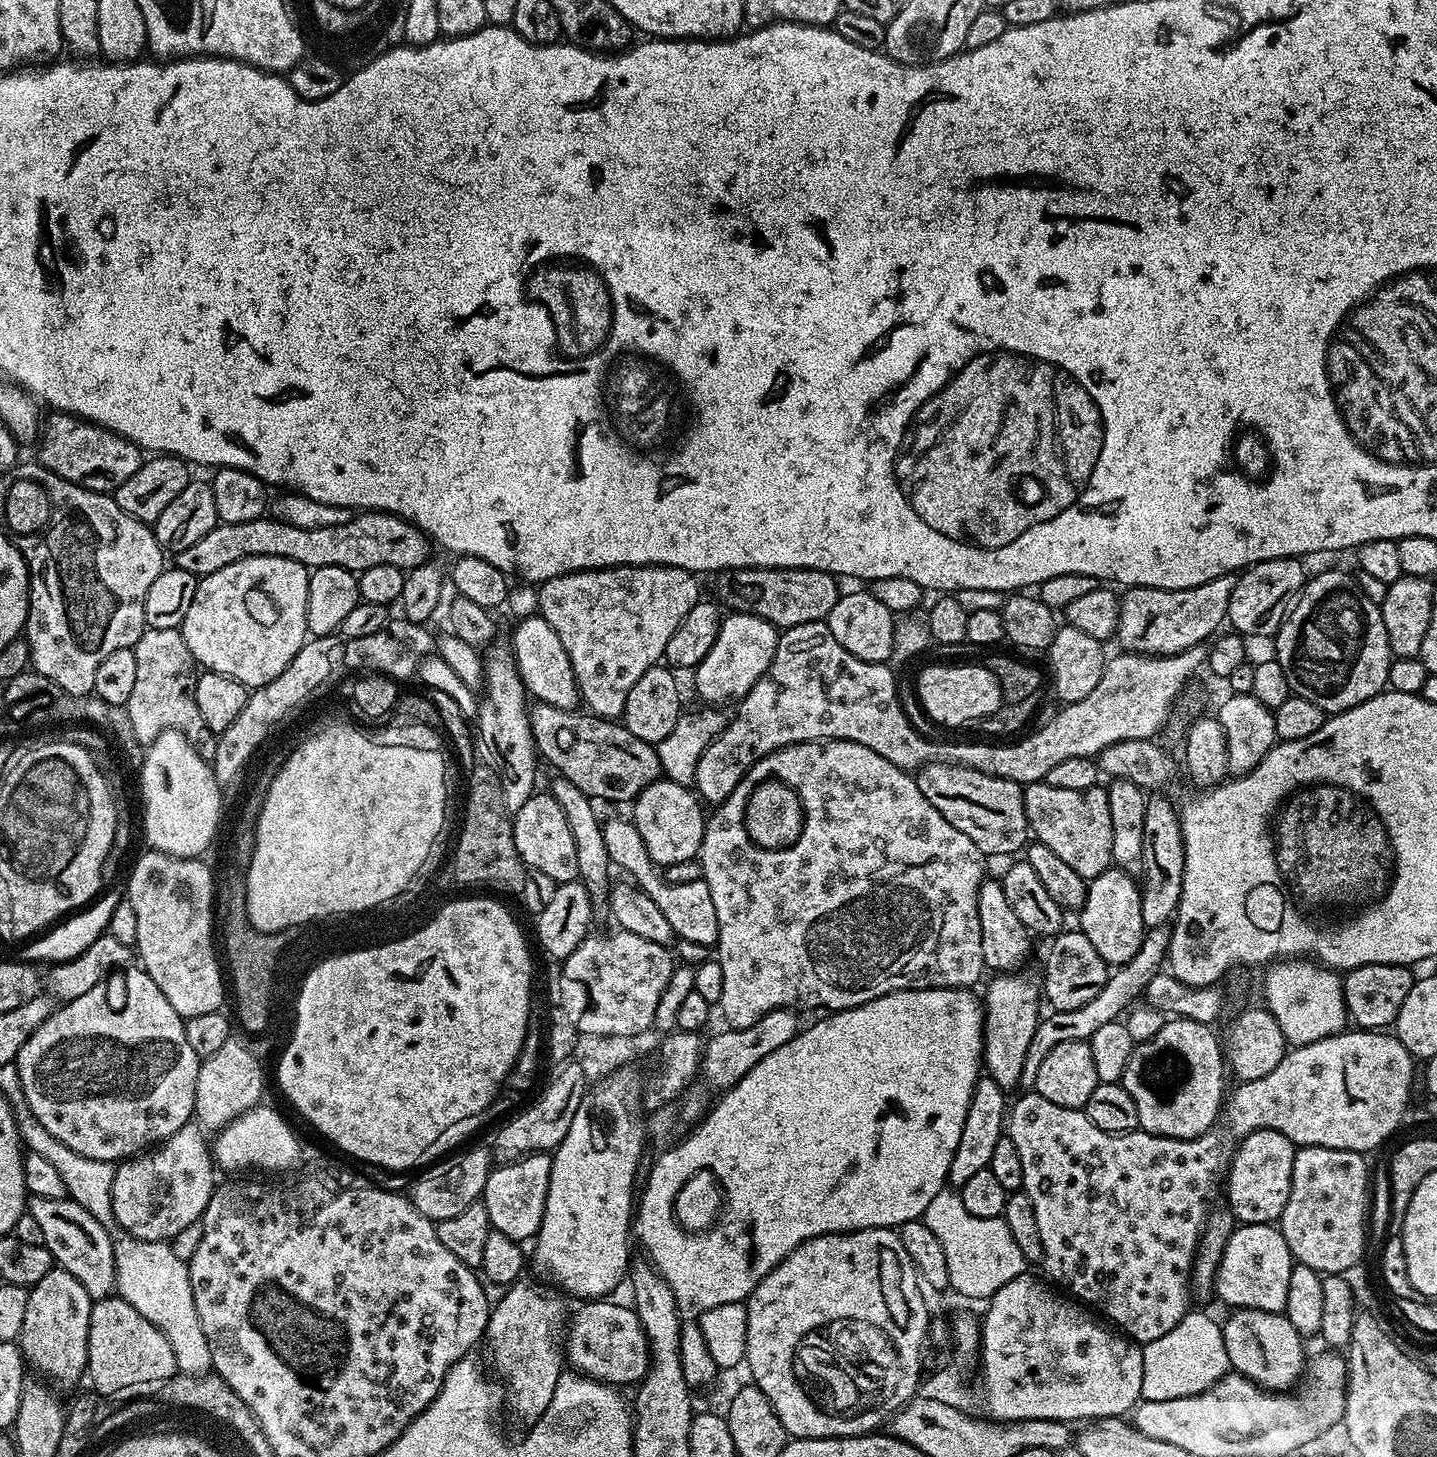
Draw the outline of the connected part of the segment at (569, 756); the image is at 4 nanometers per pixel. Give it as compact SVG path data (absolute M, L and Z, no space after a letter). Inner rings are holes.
M539 702L531 705L530 715L532 737L539 759L557 768L556 772L561 777L568 779L593 801L632 802L646 786L661 779L662 771L655 747L642 742L642 738L634 738L634 734L630 734L623 723Z

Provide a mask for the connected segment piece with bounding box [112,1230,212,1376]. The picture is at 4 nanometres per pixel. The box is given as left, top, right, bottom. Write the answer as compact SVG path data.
M127 1232L115 1233L114 1262L116 1263L115 1295L121 1296L146 1322L153 1324L170 1342L174 1350L177 1372L202 1376L212 1372L210 1342L198 1322L198 1310L194 1308L194 1290L190 1286L188 1262L174 1254L171 1243L163 1240L136 1240Z

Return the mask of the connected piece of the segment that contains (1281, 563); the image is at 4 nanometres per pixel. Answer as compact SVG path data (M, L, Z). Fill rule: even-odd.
M1278 558L1253 564L1239 573L1232 595L1232 605L1228 607L1228 620L1231 627L1238 630L1239 635L1245 638L1275 637L1284 617L1288 615L1289 608L1304 589L1306 575L1304 576L1304 568L1300 564L1303 563L1292 558Z

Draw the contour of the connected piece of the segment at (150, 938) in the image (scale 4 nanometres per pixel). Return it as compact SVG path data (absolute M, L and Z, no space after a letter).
M144 850L128 876L128 892L126 890L126 898L130 906L134 906L134 914L138 914L135 955L144 972L154 978L158 990L166 994L166 1002L170 1002L177 1014L185 1018L218 1012L225 1007L226 980L220 977L222 964L216 961L216 948L212 945L212 903L216 900L216 884L204 862L200 858L187 860L164 852Z

